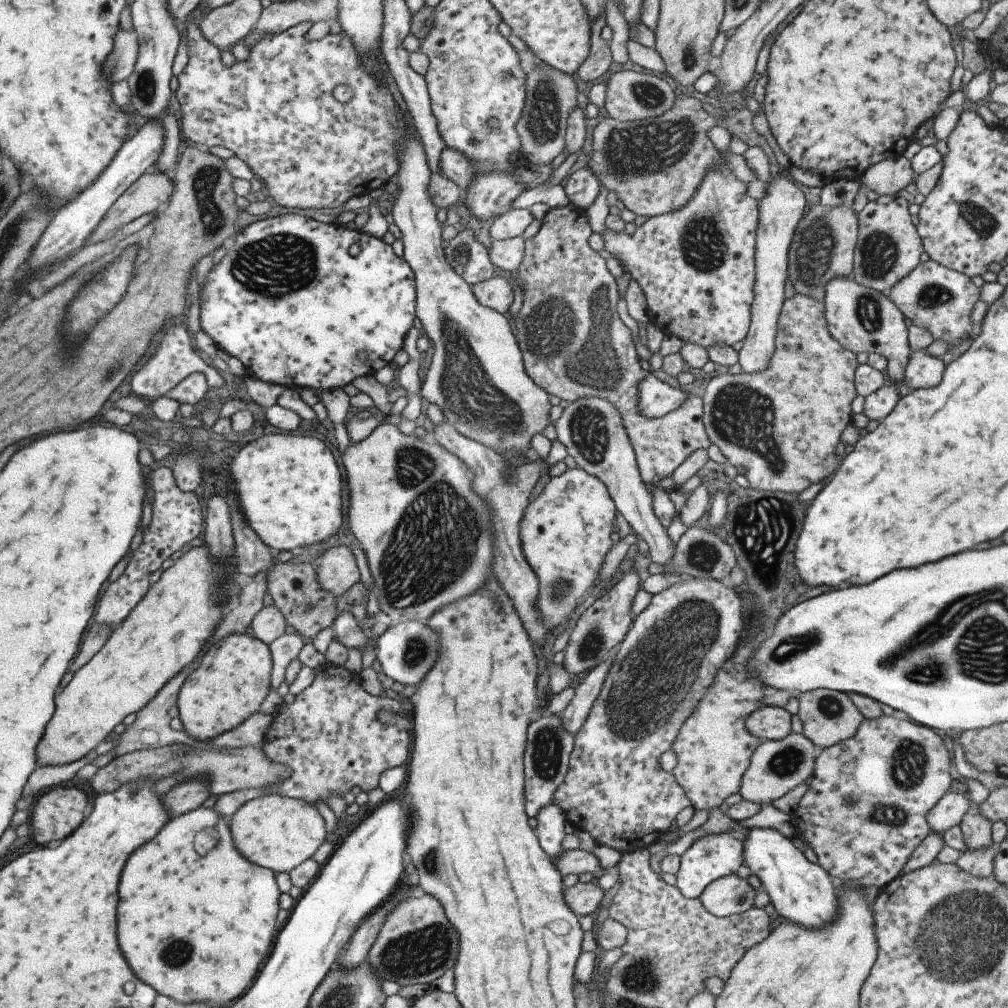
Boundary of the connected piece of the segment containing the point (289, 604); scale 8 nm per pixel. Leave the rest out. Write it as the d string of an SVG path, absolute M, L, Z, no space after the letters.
M307 562L273 563L266 572L266 592L271 596L274 607L281 612L287 625L300 636L314 638L317 632L331 626L335 615L334 599L328 592L321 591L315 578L314 564Z

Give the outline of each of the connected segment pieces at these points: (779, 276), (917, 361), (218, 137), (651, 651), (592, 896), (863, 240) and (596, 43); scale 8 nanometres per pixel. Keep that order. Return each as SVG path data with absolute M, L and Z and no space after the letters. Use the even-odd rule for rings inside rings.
M781 173L765 181L765 193L756 200L758 225L754 246L754 299L750 306L750 325L738 351L743 373L756 373L768 367L774 351L774 338L779 311L783 304L783 282L788 278L787 253L797 223L807 209L804 193L792 179Z
M926 349L913 351L904 368L902 390L910 393L937 386L941 382L943 371L941 360L928 355Z
M191 13L185 18L187 38L187 62L183 70L178 74L178 89L173 92L173 100L178 102L177 110L180 111L179 127L182 136L187 140L195 142L195 144L203 144L207 148L211 146L221 146L231 150L234 156L244 162L249 170L252 172L253 178L259 178L261 184L265 188L263 191L268 197L269 202L275 202L279 206L287 208L302 208L302 209L318 209L318 208L341 208L342 204L346 203L351 196L361 196L368 194L371 190L383 187L389 180L394 179L396 172L399 170L399 163L396 159L396 142L399 143L406 134L406 126L403 124L404 120L400 113L399 107L395 103L393 96L389 93L381 83L380 80L369 71L366 71L361 65L362 58L358 55L357 50L353 46L352 40L343 32L337 34L327 33L319 40L307 40L305 34L311 28L311 23L300 22L295 26L289 27L287 30L278 33L271 33L270 35L260 36L256 41L253 41L253 46L248 48L248 56L246 60L236 60L231 66L224 66L219 58L219 49L213 46L201 34L198 26L195 25L198 16L196 13ZM339 84L347 84L352 90L351 97L345 102L338 102L333 97L333 88Z
M690 578L684 580L673 580L668 588L662 590L651 597L647 608L644 608L630 624L629 630L625 633L623 640L618 644L614 652L612 665L609 667L604 681L600 686L599 694L591 705L583 724L574 734L574 747L569 755L568 767L561 784L557 785L553 792L552 802L557 805L564 814L564 819L574 828L585 830L596 844L613 848L620 852L622 856L628 855L633 850L643 850L649 845L657 842L659 836L667 833L669 826L673 824L677 812L687 808L690 802L687 800L683 789L675 782L674 776L669 771L659 767L657 758L669 750L671 743L677 736L677 731L681 723L689 716L697 701L703 696L707 686L711 684L715 672L721 663L733 652L737 644L739 632L741 632L741 609L739 607L739 597L734 590L721 585L719 581L713 579Z
M596 880L562 888L563 900L576 917L594 915L602 896L603 892Z
M883 195L872 202L866 202L856 214L857 240L853 253L853 266L849 278L865 288L887 294L907 271L919 264L924 251L915 226L907 211L908 204L903 197Z
M601 11L595 22L590 24L590 49L588 55L578 66L579 78L586 82L596 82L599 76L609 72L611 66L611 55L609 53L608 41L599 35L601 27L605 25L605 13Z

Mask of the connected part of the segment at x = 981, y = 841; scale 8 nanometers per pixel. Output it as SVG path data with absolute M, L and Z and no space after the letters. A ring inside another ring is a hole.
M971 803L963 818L959 821L964 848L961 852L974 851L975 849L987 848L992 845L990 822L979 813L977 804Z

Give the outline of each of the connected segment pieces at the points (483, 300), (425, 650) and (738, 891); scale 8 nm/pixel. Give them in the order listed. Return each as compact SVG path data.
M494 274L487 280L471 285L470 289L480 305L507 316L508 306L513 300L513 294L509 284L499 275Z
M403 621L390 625L376 638L374 652L376 654L375 666L399 684L417 684L423 674L431 668L437 656L437 634L425 622Z
M731 873L710 882L698 899L707 912L718 917L726 917L753 908L753 900L759 892L763 890L751 888L746 878Z

